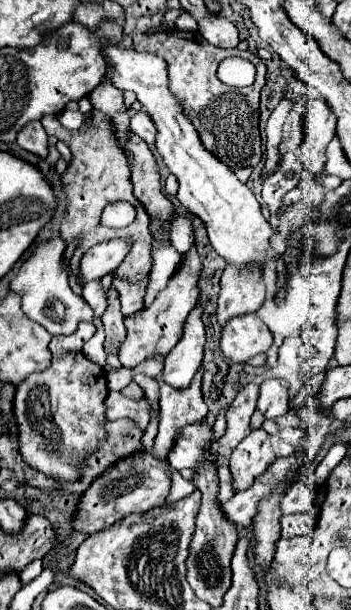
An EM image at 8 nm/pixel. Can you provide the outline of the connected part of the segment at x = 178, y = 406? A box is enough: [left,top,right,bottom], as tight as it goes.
[153,367,207,455]

